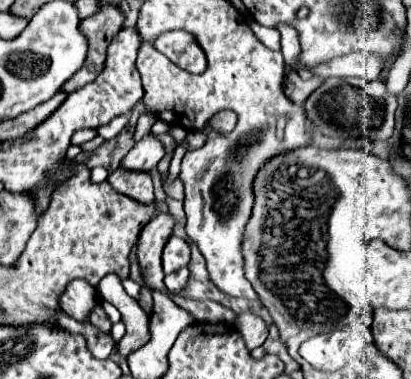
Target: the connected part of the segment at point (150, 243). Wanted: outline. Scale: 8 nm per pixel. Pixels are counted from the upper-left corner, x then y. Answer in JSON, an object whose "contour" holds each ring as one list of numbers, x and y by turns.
{"contour":[[170,212,158,214,150,224,146,224,146,228,140,234,138,260,144,272,144,280,152,290,166,292,160,254,164,250,164,242,168,242,168,238,172,236,174,224,176,224,176,218]]}

